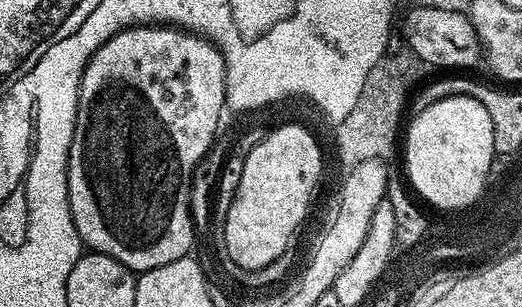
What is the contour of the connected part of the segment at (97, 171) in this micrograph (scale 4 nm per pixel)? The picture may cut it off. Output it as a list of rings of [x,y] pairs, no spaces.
[[[158,26],[137,27],[123,30],[106,44],[96,49],[96,54],[89,60],[80,81],[80,106],[76,109],[76,127],[68,153],[68,203],[74,220],[76,237],[84,242],[89,251],[105,254],[133,272],[143,272],[162,268],[162,264],[170,264],[179,258],[189,257],[193,249],[194,229],[192,211],[189,210],[192,174],[199,160],[211,148],[220,129],[220,113],[225,113],[224,100],[224,59],[215,46],[203,38],[183,32],[178,28]]]

